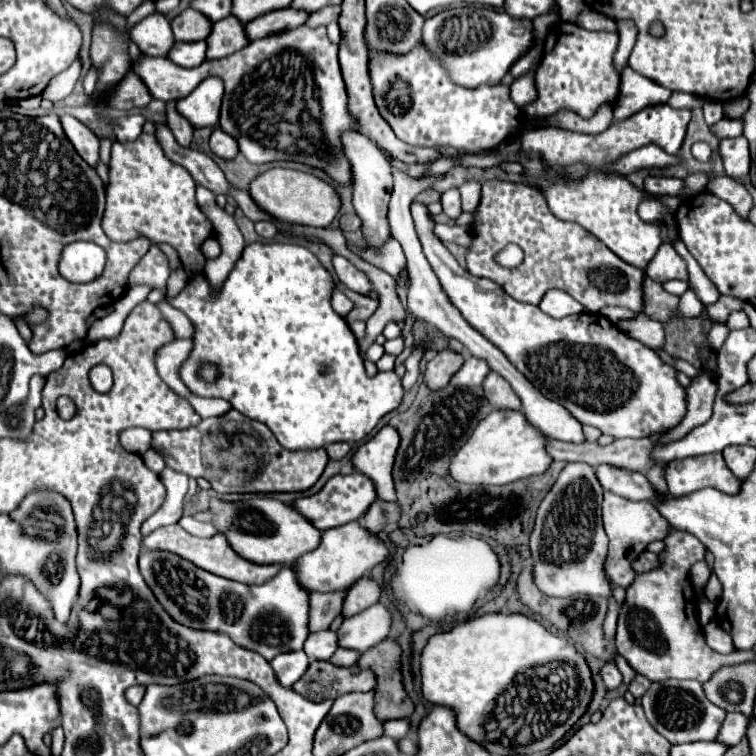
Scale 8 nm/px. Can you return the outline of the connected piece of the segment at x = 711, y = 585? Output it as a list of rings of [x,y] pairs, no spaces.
[[[714,573],[711,574],[707,585],[704,588],[704,593],[708,600],[710,600],[711,602],[716,603],[719,600],[722,594],[722,585]]]

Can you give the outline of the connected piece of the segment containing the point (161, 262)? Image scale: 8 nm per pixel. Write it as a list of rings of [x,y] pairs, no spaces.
[[[150,246],[144,260],[140,260],[130,274],[130,284],[150,284],[152,288],[166,286],[170,272],[168,272],[168,258],[158,246]]]

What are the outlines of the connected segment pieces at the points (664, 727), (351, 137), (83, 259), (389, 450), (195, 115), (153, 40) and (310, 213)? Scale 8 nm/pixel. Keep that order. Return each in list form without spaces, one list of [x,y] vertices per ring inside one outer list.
[[[666,680],[652,682],[650,690],[642,698],[642,708],[648,722],[662,734],[670,744],[684,744],[696,740],[716,740],[718,730],[726,718],[726,712],[712,704],[702,690],[702,684],[694,680]]]
[[[342,132],[342,150],[352,166],[352,190],[354,190],[354,208],[356,214],[362,218],[362,232],[366,236],[366,244],[382,244],[382,240],[390,238],[390,226],[388,226],[388,202],[392,196],[392,170],[386,160],[386,156],[380,152],[380,148],[366,140],[364,136],[358,136],[358,132]]]
[[[90,242],[68,244],[62,252],[60,272],[70,282],[90,282],[102,274],[106,254],[100,246]]]
[[[384,426],[374,438],[362,444],[352,458],[356,470],[360,470],[362,474],[370,476],[376,482],[378,498],[386,502],[396,500],[392,466],[394,466],[398,446],[400,446],[398,430],[392,426]]]
[[[210,76],[190,96],[178,100],[178,112],[190,120],[192,126],[216,126],[220,116],[220,104],[224,96],[222,78]]]
[[[156,12],[144,18],[140,24],[136,24],[130,32],[130,38],[138,44],[138,48],[144,54],[150,56],[168,56],[176,42],[170,28],[170,20]]]
[[[274,167],[260,174],[250,184],[250,196],[260,208],[266,208],[266,212],[278,216],[284,224],[288,222],[314,228],[328,228],[342,206],[342,198],[334,186],[316,178],[314,174],[284,167]]]

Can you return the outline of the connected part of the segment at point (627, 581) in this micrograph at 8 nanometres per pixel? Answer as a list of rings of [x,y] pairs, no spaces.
[[[604,492],[602,514],[604,514],[604,530],[610,538],[608,556],[604,562],[606,580],[610,584],[610,590],[614,590],[616,586],[628,588],[636,578],[632,562],[646,550],[646,546],[650,542],[664,540],[668,530],[670,530],[670,524],[666,518],[660,516],[660,512],[650,502],[630,502],[630,500],[616,496],[612,492]]]

